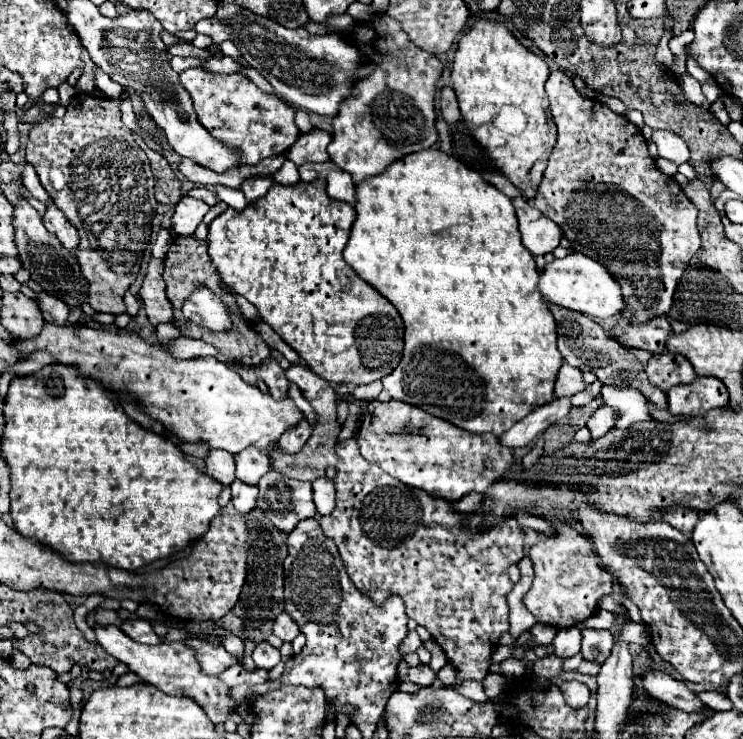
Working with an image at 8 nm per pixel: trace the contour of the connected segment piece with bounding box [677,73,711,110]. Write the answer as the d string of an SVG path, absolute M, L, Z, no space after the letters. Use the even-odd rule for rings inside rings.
M681 75L681 77L677 77L679 79L679 85L683 87L683 91L685 91L685 97L691 101L691 103L695 103L695 105L699 107L703 107L705 109L710 109L711 103L705 99L705 95L701 93L701 83L697 81L697 79L693 79L691 75Z

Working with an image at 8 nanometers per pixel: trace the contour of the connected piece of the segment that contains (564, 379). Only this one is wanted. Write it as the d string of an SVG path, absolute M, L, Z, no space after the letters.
M563 363L557 375L557 383L555 383L555 397L573 397L575 393L583 389L585 389L585 383L583 383L581 371L577 367Z

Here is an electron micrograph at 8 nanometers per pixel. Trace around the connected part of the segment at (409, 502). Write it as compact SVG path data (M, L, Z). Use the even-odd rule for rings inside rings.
M355 439L341 441L335 449L339 456L334 479L337 507L331 515L321 517L319 525L325 537L335 541L349 579L375 605L383 605L387 595L399 595L405 603L407 617L415 619L431 633L431 639L443 649L449 665L457 671L455 683L483 681L489 673L489 659L501 633L509 631L509 607L505 597L513 589L513 583L507 575L507 567L525 557L525 533L515 519L501 519L501 523L489 531L471 533L461 527L465 515L455 513L451 503L435 499L421 489L407 487L389 477L381 467L369 465L361 457Z

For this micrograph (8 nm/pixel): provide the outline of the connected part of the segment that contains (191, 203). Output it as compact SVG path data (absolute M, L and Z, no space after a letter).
M185 195L177 207L175 207L175 215L173 215L173 229L179 235L193 235L197 225L203 221L205 213L209 211L209 205L203 201L197 201L189 195Z

